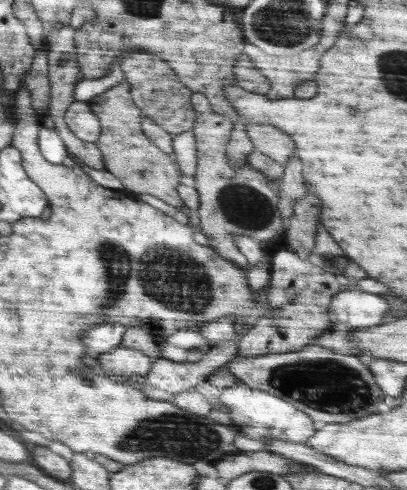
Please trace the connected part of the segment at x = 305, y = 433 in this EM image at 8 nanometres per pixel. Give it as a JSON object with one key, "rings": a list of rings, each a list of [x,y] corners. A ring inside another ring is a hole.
{"rings":[[[236,383],[234,386],[220,389],[219,400],[227,408],[233,427],[249,439],[277,438],[292,443],[306,443],[315,433],[314,420],[268,391]]]}

